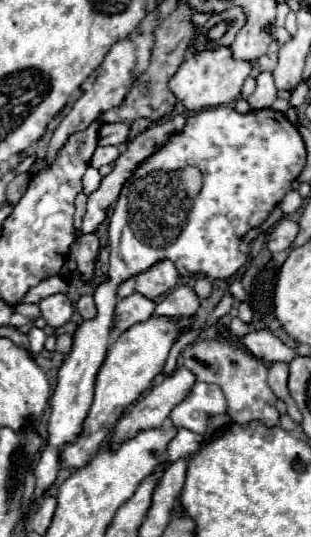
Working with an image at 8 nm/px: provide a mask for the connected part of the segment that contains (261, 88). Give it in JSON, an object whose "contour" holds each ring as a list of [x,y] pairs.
{"contour":[[[264,71],[256,77],[256,89],[254,93],[248,97],[248,103],[252,109],[266,109],[272,107],[274,99],[276,99],[276,87],[274,87],[274,79],[272,73]]]}

